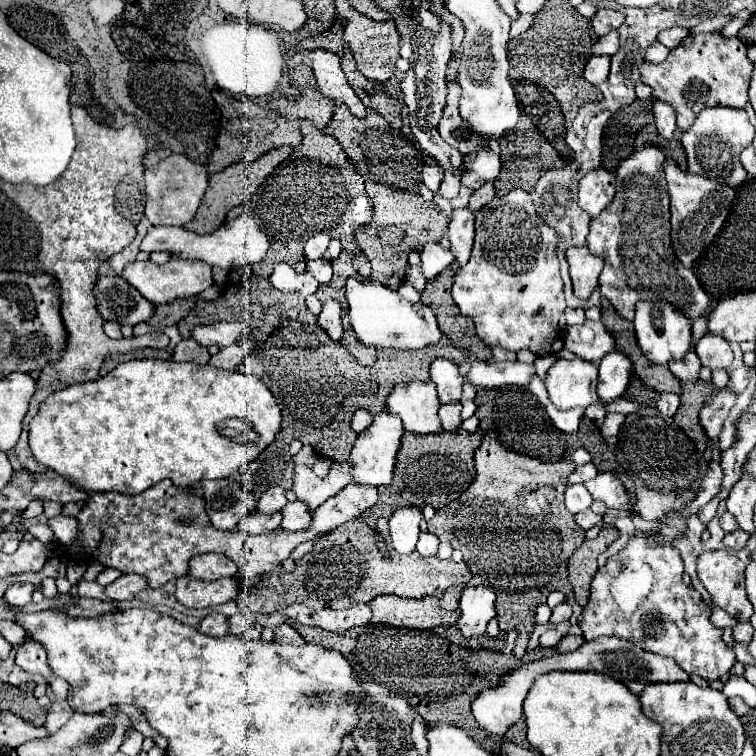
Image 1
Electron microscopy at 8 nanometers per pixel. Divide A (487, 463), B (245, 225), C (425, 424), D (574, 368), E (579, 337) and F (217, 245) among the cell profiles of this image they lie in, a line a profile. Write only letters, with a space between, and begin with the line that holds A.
A
B F
C
D
E

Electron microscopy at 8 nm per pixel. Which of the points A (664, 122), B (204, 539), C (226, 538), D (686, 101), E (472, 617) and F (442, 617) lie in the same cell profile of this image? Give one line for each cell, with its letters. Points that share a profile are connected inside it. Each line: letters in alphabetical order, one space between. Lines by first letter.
A
B C
D
E
F

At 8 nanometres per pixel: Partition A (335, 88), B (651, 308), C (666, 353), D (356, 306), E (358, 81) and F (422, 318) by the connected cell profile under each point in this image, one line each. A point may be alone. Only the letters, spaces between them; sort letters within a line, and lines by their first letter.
A
B C
D F
E

